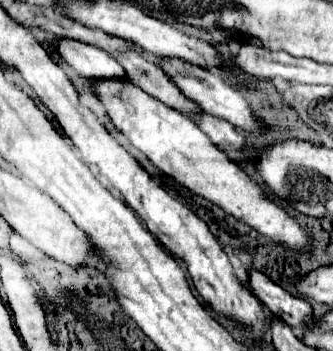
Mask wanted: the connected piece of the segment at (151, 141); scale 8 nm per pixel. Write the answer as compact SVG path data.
M101 80L101 84L93 84L93 92L99 98L99 102L107 108L107 114L111 118L111 122L115 124L115 128L137 148L141 150L153 166L157 166L163 174L171 176L173 180L177 180L181 186L189 188L193 194L221 206L227 214L235 216L237 220L247 222L249 226L257 228L261 234L271 236L273 240L283 242L285 246L293 248L293 250L305 250L307 244L307 230L301 228L295 218L291 218L281 206L273 204L259 188L259 184L255 180L251 180L233 160L229 160L189 118L185 118L181 112L161 104L161 100L149 96L147 92L143 92L139 86L131 84L125 80L125 84L121 84L121 80Z

